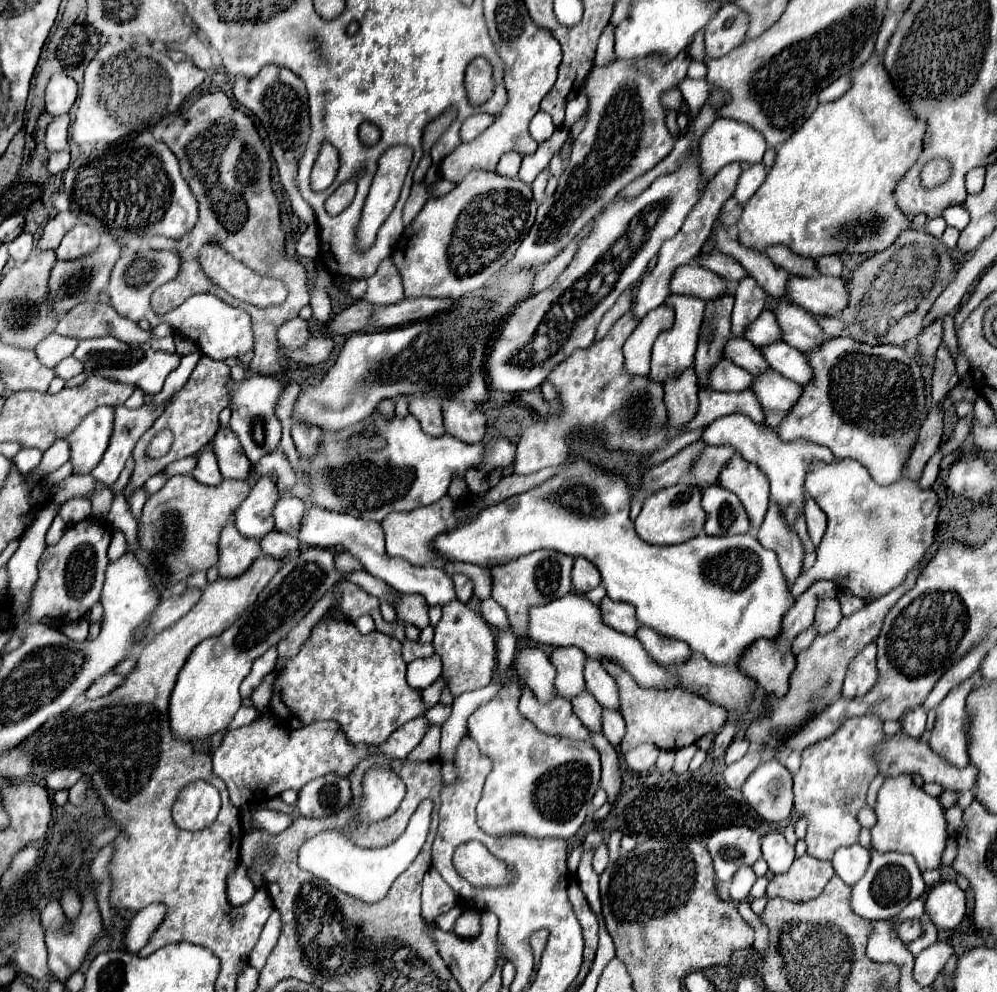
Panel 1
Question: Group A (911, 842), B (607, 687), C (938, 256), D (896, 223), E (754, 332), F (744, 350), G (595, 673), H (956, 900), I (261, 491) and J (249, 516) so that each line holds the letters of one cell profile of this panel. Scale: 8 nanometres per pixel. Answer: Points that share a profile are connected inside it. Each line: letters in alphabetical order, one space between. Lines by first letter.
A
B G
C
D
E
F
H
I J

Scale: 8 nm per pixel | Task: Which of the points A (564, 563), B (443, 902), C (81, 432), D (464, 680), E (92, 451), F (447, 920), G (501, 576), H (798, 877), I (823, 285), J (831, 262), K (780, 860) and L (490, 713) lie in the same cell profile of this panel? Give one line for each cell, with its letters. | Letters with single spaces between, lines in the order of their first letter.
A G
B
C E
D
F
H
I
J
K
L

